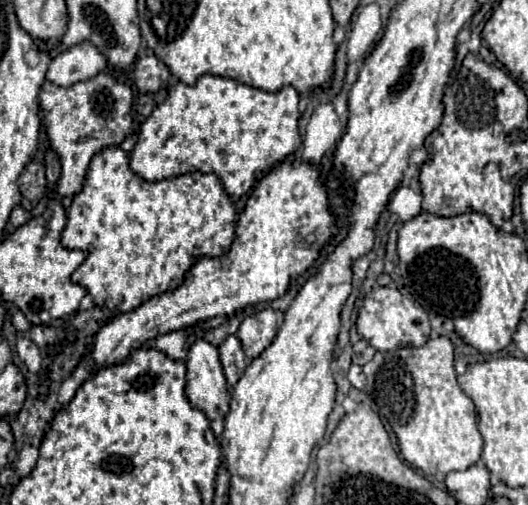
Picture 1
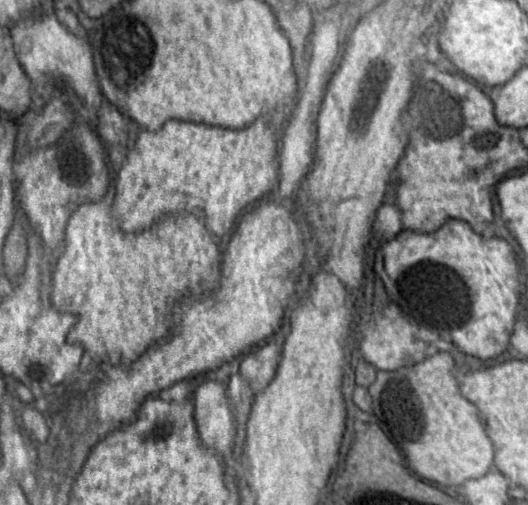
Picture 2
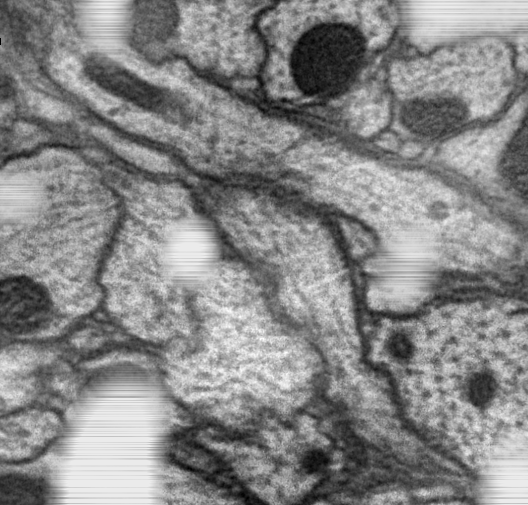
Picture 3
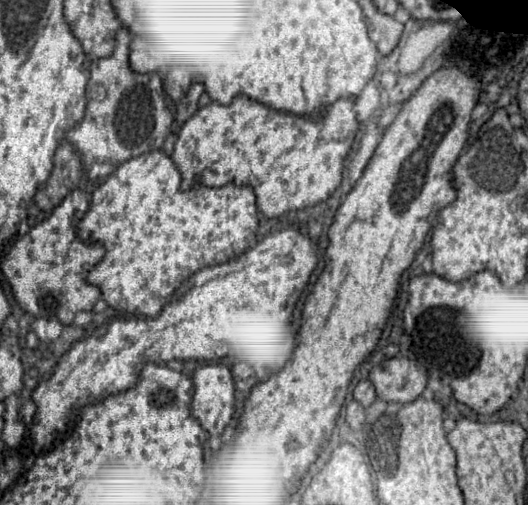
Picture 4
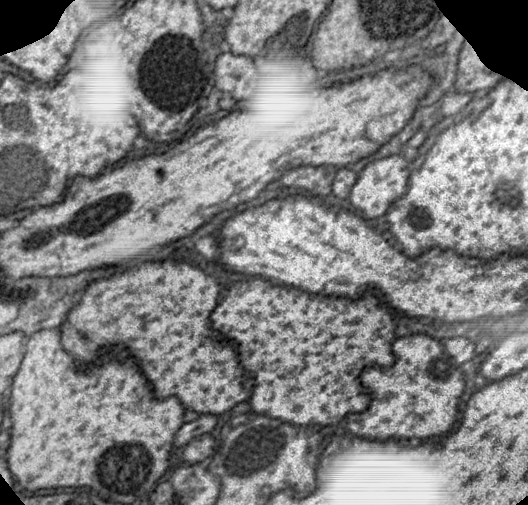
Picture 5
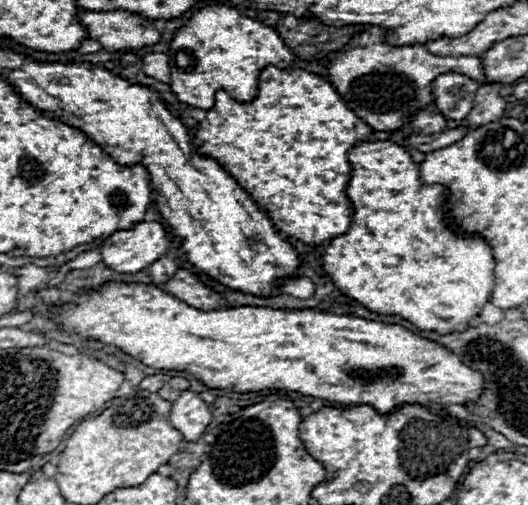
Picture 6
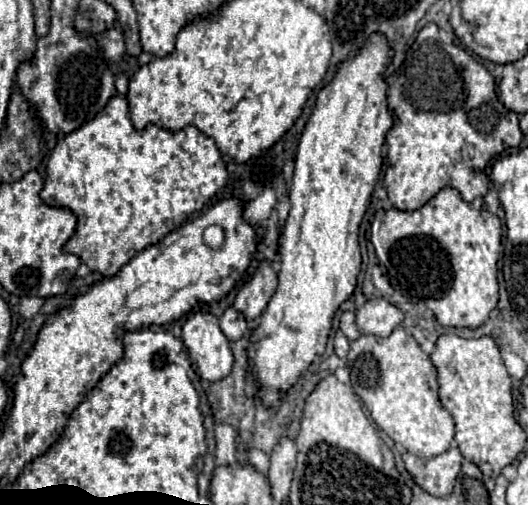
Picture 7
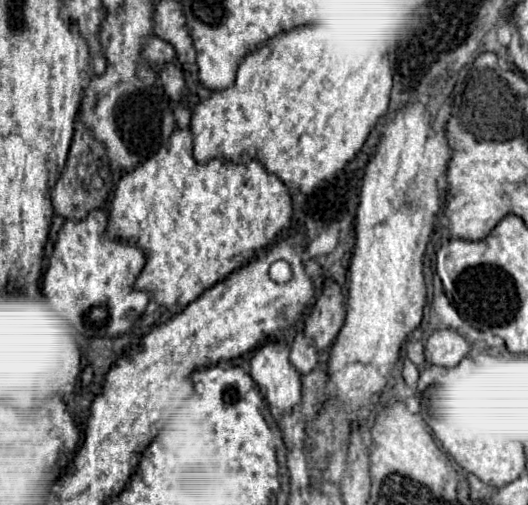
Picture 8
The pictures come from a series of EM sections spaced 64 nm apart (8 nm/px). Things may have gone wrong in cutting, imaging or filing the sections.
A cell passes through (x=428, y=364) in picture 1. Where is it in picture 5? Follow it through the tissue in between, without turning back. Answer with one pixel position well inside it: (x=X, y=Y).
(x=275, y=8)

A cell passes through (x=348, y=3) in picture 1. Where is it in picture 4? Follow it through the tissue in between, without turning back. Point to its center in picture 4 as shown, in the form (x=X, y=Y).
(x=383, y=30)

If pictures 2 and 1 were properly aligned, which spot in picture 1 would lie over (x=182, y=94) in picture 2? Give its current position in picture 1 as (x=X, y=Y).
(x=220, y=48)

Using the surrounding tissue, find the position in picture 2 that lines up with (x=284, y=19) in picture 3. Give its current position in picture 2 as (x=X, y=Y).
(x=462, y=245)

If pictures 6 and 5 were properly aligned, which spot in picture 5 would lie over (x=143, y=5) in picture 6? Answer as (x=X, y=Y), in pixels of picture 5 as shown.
(x=501, y=394)

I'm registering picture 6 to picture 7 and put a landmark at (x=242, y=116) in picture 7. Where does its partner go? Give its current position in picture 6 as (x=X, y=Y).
(x=373, y=257)

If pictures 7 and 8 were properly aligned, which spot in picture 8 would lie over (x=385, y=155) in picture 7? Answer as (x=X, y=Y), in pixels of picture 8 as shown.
(x=449, y=185)

